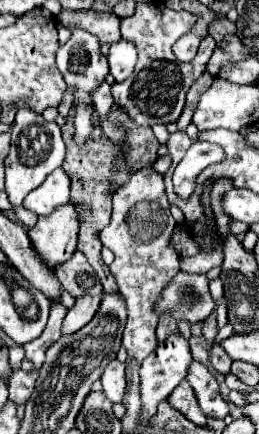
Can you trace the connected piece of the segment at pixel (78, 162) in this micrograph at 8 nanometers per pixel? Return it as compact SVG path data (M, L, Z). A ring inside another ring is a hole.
M74 106L70 108L68 116L66 116L66 124L62 126L62 138L66 142L66 160L62 164L62 170L70 176L72 180L72 202L76 202L78 210L80 210L80 232L78 232L78 250L88 258L88 262L92 264L92 268L96 270L96 274L100 276L102 284L104 284L104 292L118 292L118 286L116 286L116 280L112 278L108 266L102 262L100 258L100 250L102 250L102 244L100 244L100 230L104 226L108 226L108 218L112 214L112 190L116 188L114 186L114 180L112 180L112 170L114 170L114 164L116 164L116 146L112 144L112 140L104 134L104 130L100 128L100 118L98 114L94 112L92 114L92 136L88 138L88 142L84 146L78 146L74 142Z

